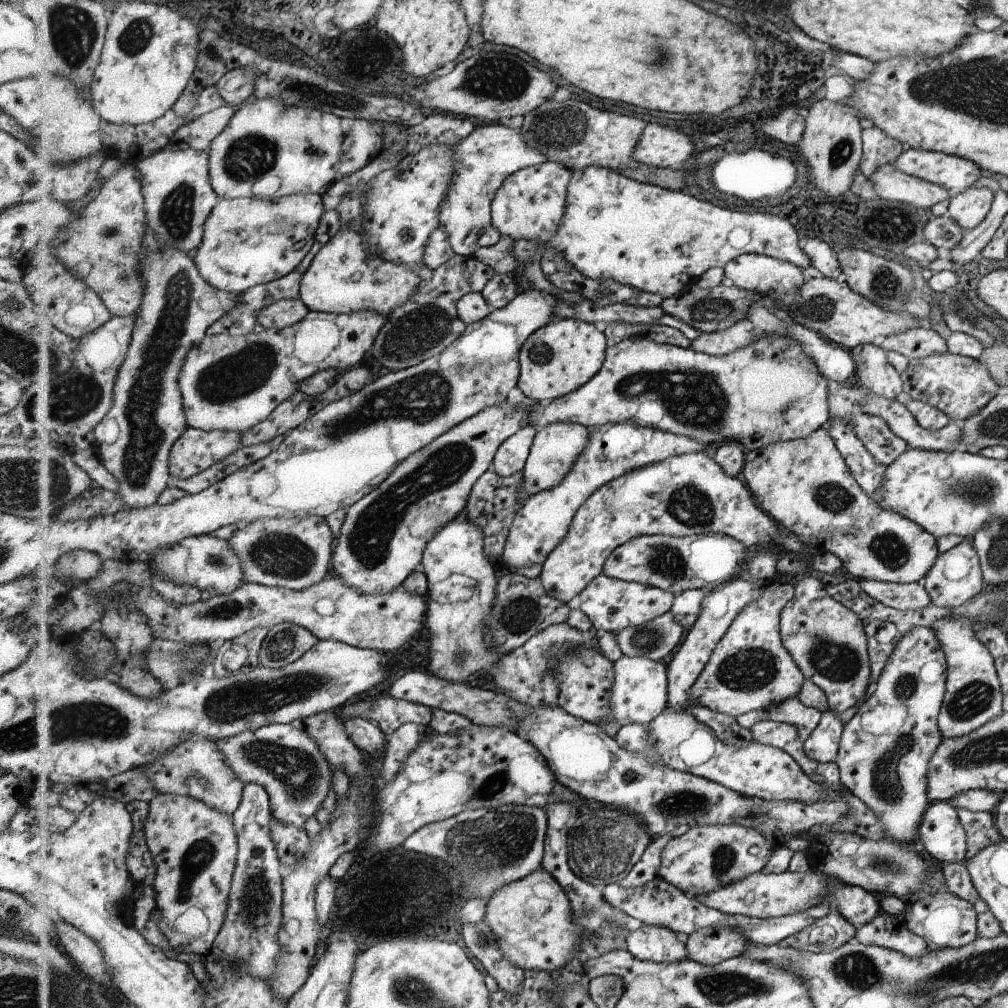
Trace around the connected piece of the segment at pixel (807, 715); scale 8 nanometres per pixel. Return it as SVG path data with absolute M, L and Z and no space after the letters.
M795 697L785 700L769 710L751 710L751 712L739 714L739 716L735 716L735 719L743 728L751 728L755 723L769 720L789 723L796 727L801 740L805 742L819 726L822 716L823 712L817 708L805 706L799 698Z

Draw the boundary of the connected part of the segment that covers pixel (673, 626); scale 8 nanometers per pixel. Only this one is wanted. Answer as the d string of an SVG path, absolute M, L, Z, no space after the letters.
M671 612L641 626L629 626L621 632L615 632L617 644L625 656L664 662L673 656L686 635L687 630Z

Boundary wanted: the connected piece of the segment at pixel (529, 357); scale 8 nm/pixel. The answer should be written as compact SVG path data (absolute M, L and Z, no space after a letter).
M577 319L554 320L537 330L522 346L518 388L537 403L561 398L597 376L605 362L607 349L607 336L597 330L596 323Z

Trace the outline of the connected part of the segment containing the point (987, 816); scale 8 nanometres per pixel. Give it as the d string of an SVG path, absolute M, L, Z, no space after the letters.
M959 808L958 814L966 832L965 860L973 858L979 850L983 850L986 846L991 846L999 840L992 814L985 811L963 810L963 808Z

